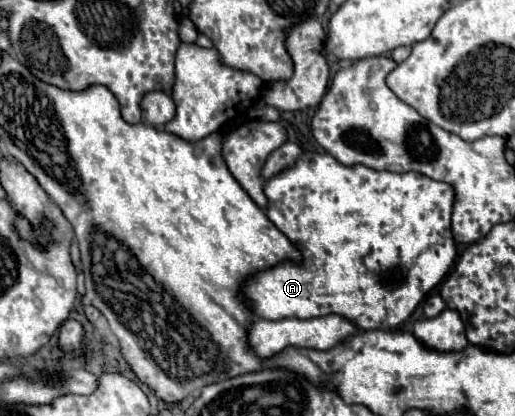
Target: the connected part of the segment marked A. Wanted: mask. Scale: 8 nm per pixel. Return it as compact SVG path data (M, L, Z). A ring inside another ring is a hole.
M303 153L289 169L265 183L269 197L267 217L301 251L301 267L281 263L247 279L243 295L253 303L253 313L263 319L313 319L337 313L357 323L359 329L393 329L401 325L423 297L437 287L455 263L457 249L451 233L455 193L449 183L433 181L421 173L375 171L365 165L341 165L329 153Z

